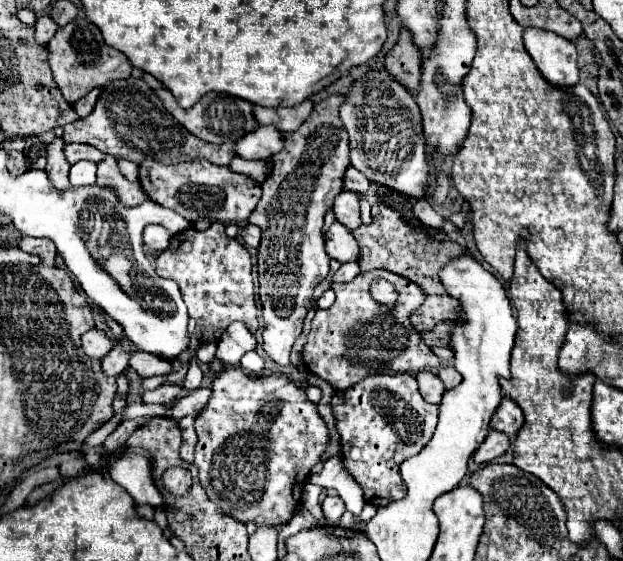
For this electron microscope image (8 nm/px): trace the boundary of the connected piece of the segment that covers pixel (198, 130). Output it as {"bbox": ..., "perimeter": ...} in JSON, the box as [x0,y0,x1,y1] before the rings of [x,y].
{"bbox":[154,88,258,144],"perimeter":[[[158,88],[154,90],[156,96],[162,100],[164,108],[188,130],[192,132],[196,138],[204,140],[204,142],[212,142],[212,144],[220,144],[220,142],[236,142],[238,138],[246,136],[248,132],[252,132],[258,124],[254,122],[254,114],[252,114],[252,104],[242,100],[242,98],[236,98],[236,96],[230,96],[230,94],[216,94],[216,92],[210,92],[206,94],[202,100],[198,100],[192,108],[188,110],[182,110],[178,106],[178,102],[174,100],[174,96],[166,90],[166,88]]]}

